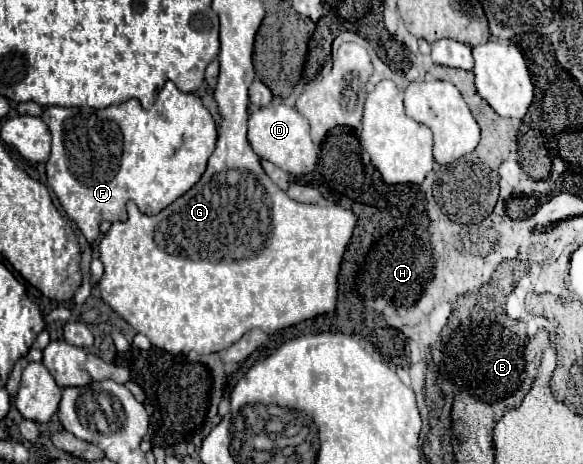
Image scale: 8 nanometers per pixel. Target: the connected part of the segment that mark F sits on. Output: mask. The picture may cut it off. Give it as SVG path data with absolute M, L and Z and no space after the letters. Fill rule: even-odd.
M166 81L150 109L144 109L138 99L128 99L104 109L44 107L42 119L52 131L52 151L46 161L46 183L88 243L98 237L98 225L102 219L110 223L126 219L128 199L134 199L142 213L156 215L192 189L206 171L208 157L214 153L218 139L216 123L210 111L202 105L202 99L194 93L180 91L172 81Z

